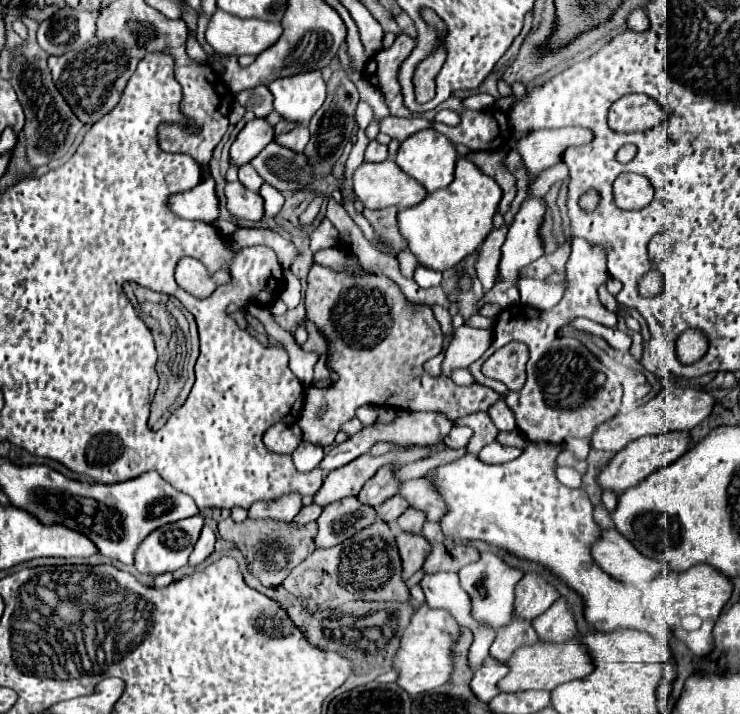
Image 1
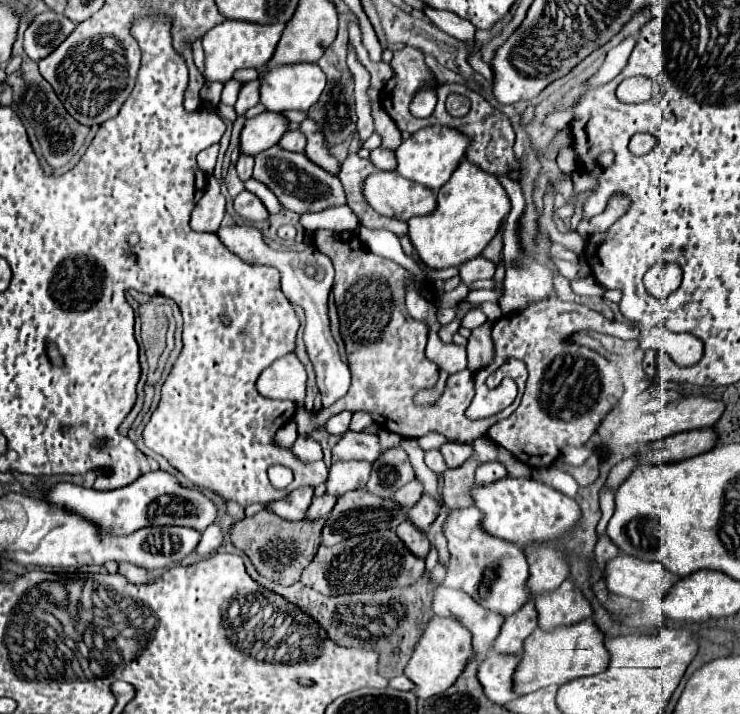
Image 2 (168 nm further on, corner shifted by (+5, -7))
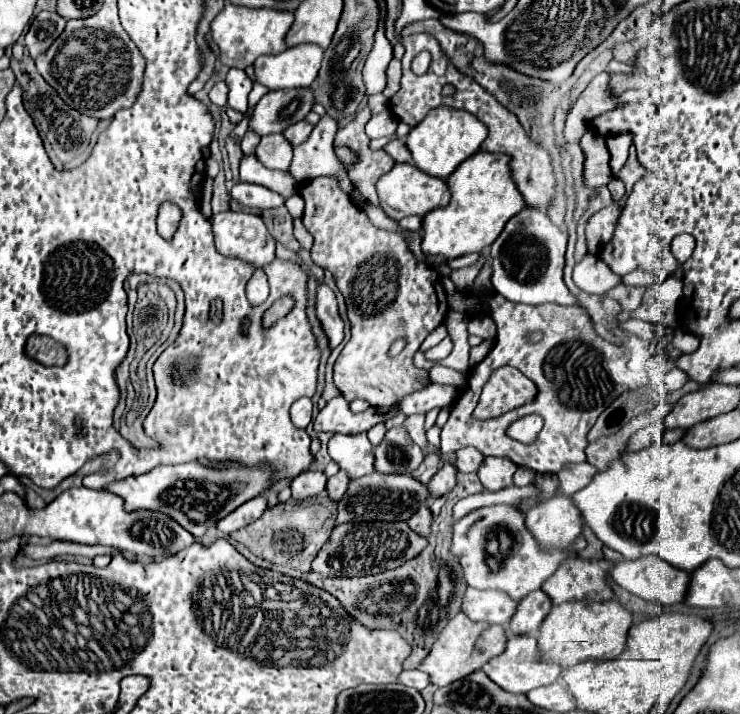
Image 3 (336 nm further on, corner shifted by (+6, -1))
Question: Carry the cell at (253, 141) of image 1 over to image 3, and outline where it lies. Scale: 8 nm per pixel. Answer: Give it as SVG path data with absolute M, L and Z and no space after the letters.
M310 89L294 91L270 91L256 105L250 117L250 131L256 131L260 137L282 133L290 125L302 121L312 109L314 99Z

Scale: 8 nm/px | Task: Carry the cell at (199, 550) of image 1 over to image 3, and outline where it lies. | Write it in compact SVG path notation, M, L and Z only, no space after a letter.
M254 497L246 503L242 503L240 507L236 507L230 515L226 515L222 521L216 523L216 529L222 531L224 535L230 535L232 531L252 523L254 519L258 519L258 515L262 515L262 511L266 509L266 499L264 497Z

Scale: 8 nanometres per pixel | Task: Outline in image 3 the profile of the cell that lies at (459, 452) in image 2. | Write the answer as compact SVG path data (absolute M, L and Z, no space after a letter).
M474 447L458 449L458 451L454 451L450 457L452 457L452 461L454 461L456 469L458 469L458 471L462 471L462 473L478 471L480 461L484 459L484 457L482 457L482 453L480 453L480 451L476 451Z

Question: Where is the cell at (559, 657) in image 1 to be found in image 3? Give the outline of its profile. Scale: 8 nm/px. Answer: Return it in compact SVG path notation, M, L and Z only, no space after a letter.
M618 601L606 603L564 603L552 607L538 629L538 653L544 663L572 667L584 661L614 659L622 653L626 633L632 625L632 615L620 607Z

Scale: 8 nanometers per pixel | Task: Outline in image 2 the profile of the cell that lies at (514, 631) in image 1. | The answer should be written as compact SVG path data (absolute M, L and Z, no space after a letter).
M529 601L519 609L519 613L513 613L505 619L499 637L493 643L493 649L499 653L509 655L521 655L523 653L523 641L537 629L537 609L535 603Z

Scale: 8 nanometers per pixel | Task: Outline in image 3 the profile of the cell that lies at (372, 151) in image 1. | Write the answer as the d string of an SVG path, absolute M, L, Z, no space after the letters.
M392 139L390 143L384 145L384 151L396 161L396 163L410 163L410 151L400 139Z

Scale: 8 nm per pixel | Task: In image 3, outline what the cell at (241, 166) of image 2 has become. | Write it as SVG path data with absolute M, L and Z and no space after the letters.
M246 131L244 139L242 139L242 143L240 143L242 153L244 153L244 155L252 155L254 149L256 149L256 145L258 145L258 141L260 141L260 137L258 137L254 131Z

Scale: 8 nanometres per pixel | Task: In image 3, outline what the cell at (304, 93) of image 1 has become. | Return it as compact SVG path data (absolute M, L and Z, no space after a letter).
M312 43L286 49L278 55L262 55L254 63L256 83L276 89L302 89L310 87L318 75L324 51Z

